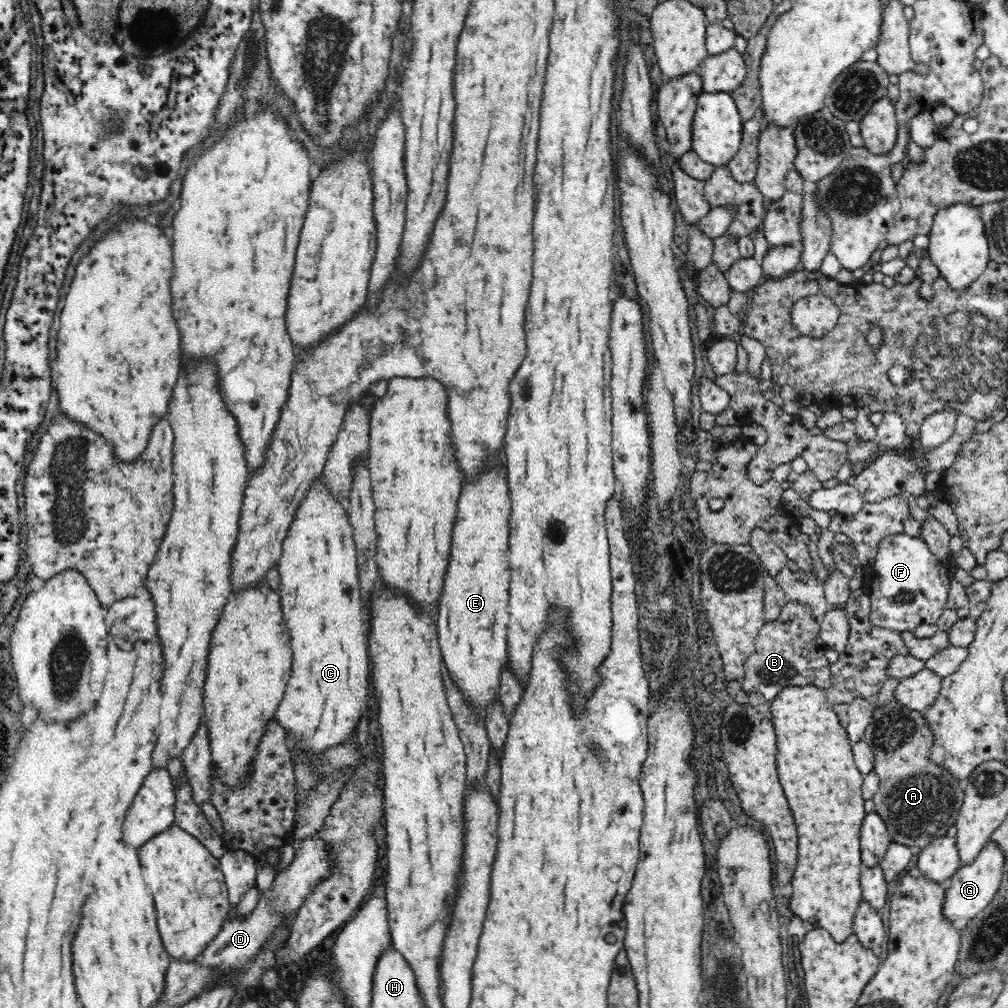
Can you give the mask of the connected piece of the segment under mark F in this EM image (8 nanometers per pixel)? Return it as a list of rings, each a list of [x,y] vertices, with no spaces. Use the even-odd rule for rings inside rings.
[[[908,533],[886,536],[880,541],[876,558],[873,561],[873,582],[868,584],[866,588],[871,600],[870,624],[878,628],[897,630],[899,633],[913,632],[922,624],[936,624],[936,620],[942,616],[942,612],[947,608],[949,583],[944,580],[946,580],[946,576],[951,576],[951,574],[946,573],[946,568],[942,568],[944,564],[932,554],[924,539],[910,536]]]

